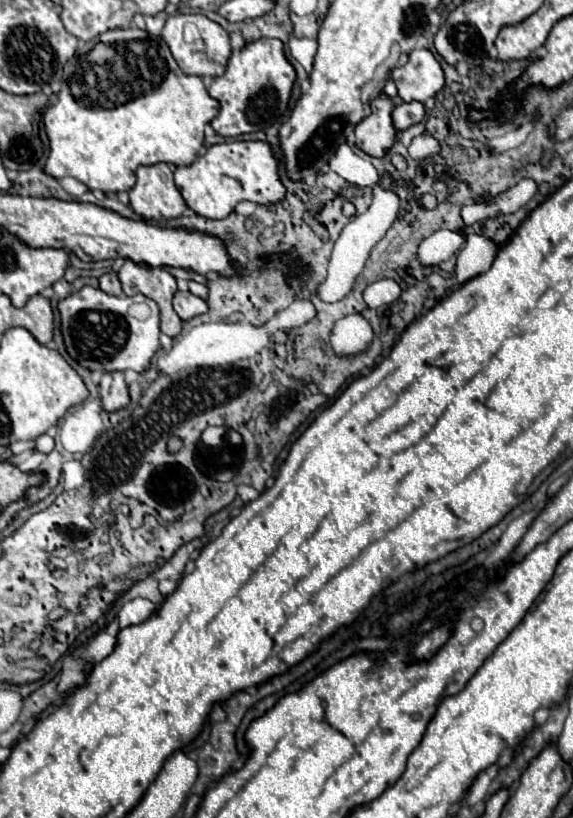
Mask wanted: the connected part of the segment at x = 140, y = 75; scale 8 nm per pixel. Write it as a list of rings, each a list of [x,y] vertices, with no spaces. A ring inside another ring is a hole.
[[[137,27],[107,31],[93,43],[77,47],[73,59],[67,61],[57,103],[43,113],[51,149],[45,173],[55,179],[75,177],[89,191],[97,189],[105,195],[129,191],[136,183],[139,165],[191,165],[203,145],[203,129],[217,113],[219,103],[209,97],[201,77],[185,75],[161,37],[153,37]]]

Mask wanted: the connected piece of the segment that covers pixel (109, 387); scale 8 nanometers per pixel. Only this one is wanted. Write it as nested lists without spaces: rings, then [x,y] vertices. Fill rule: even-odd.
[[[113,371],[113,373],[103,373],[101,383],[99,383],[99,397],[103,403],[103,409],[107,413],[125,409],[131,403],[123,373]]]

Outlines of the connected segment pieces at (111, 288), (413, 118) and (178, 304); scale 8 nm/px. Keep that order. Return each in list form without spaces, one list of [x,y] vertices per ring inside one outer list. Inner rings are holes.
[[[107,273],[103,277],[99,277],[99,287],[105,291],[105,293],[111,293],[111,295],[117,295],[121,297],[123,295],[123,289],[121,289],[121,281],[115,273]]]
[[[411,101],[411,103],[401,103],[395,107],[393,111],[393,127],[397,131],[405,131],[409,129],[411,125],[423,121],[425,117],[425,107],[419,103],[419,101]]]
[[[177,291],[173,297],[173,309],[183,321],[189,321],[197,315],[207,313],[207,303],[193,295],[191,291]]]

